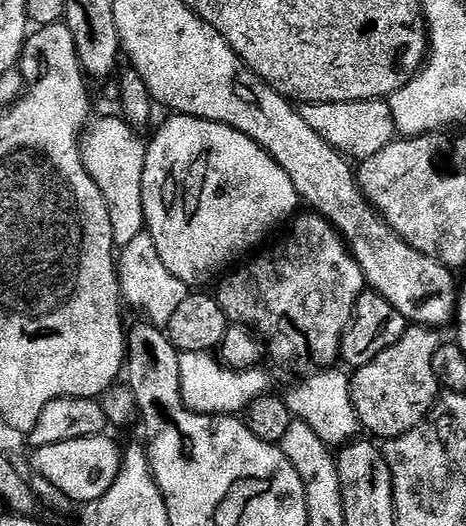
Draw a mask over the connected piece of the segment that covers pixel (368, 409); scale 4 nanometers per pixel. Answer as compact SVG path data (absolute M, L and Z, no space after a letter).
M417 324L407 325L406 331L401 334L391 346L386 346L368 364L357 367L350 378L350 395L352 404L358 413L358 421L375 434L375 439L389 440L407 434L412 428L422 423L422 419L430 412L440 394L438 377L432 368L432 356L440 345L439 331L429 326Z

